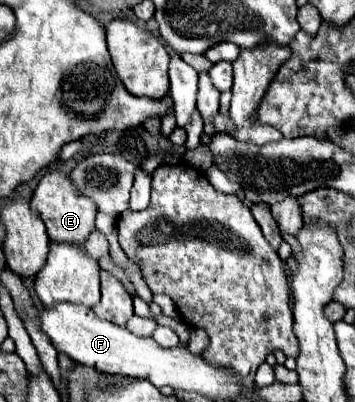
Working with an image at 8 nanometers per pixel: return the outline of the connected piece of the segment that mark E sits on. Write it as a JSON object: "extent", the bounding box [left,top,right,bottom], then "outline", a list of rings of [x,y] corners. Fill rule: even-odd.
{"extent":[30,171,98,243],"outline":[[[50,171],[40,179],[30,199],[30,209],[40,219],[44,219],[48,237],[52,239],[50,243],[84,243],[86,237],[96,229],[94,219],[98,213],[98,205],[90,197],[84,197],[82,193],[78,193],[76,187],[72,185],[70,175],[62,171]]]}

